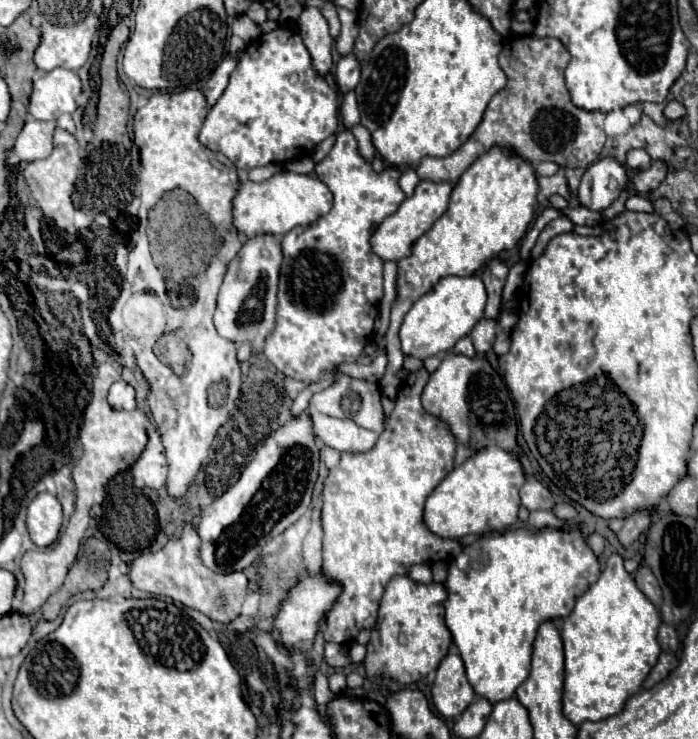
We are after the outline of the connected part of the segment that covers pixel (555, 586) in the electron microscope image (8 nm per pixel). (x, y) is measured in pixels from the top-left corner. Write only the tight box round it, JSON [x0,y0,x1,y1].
[444,528,598,704]

